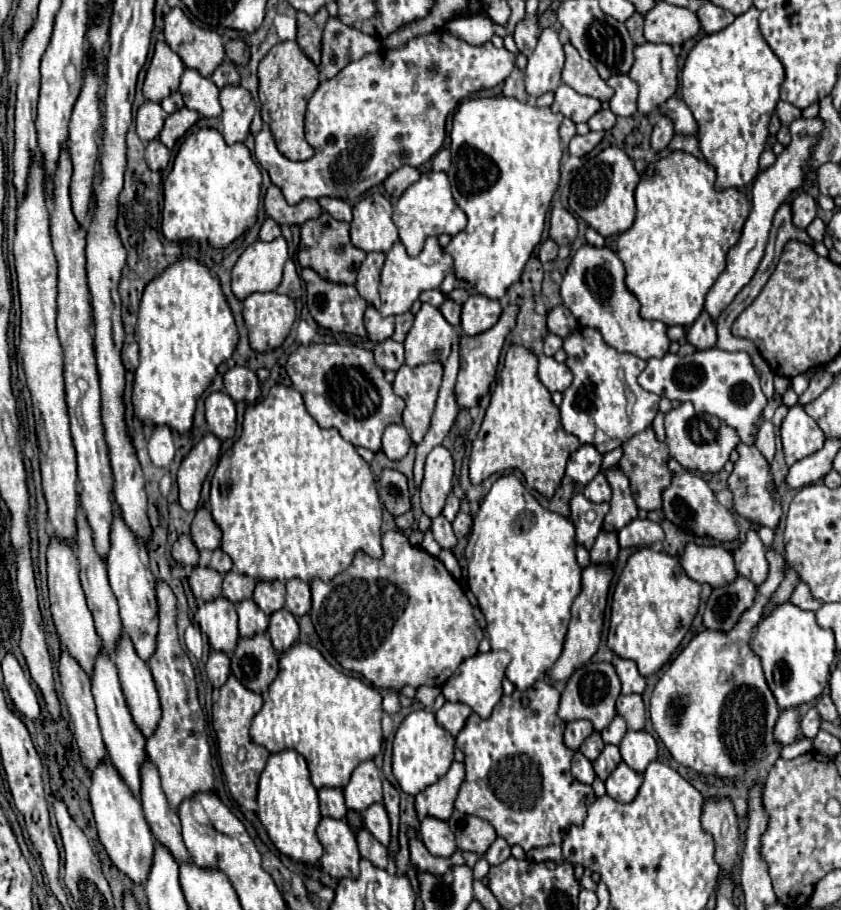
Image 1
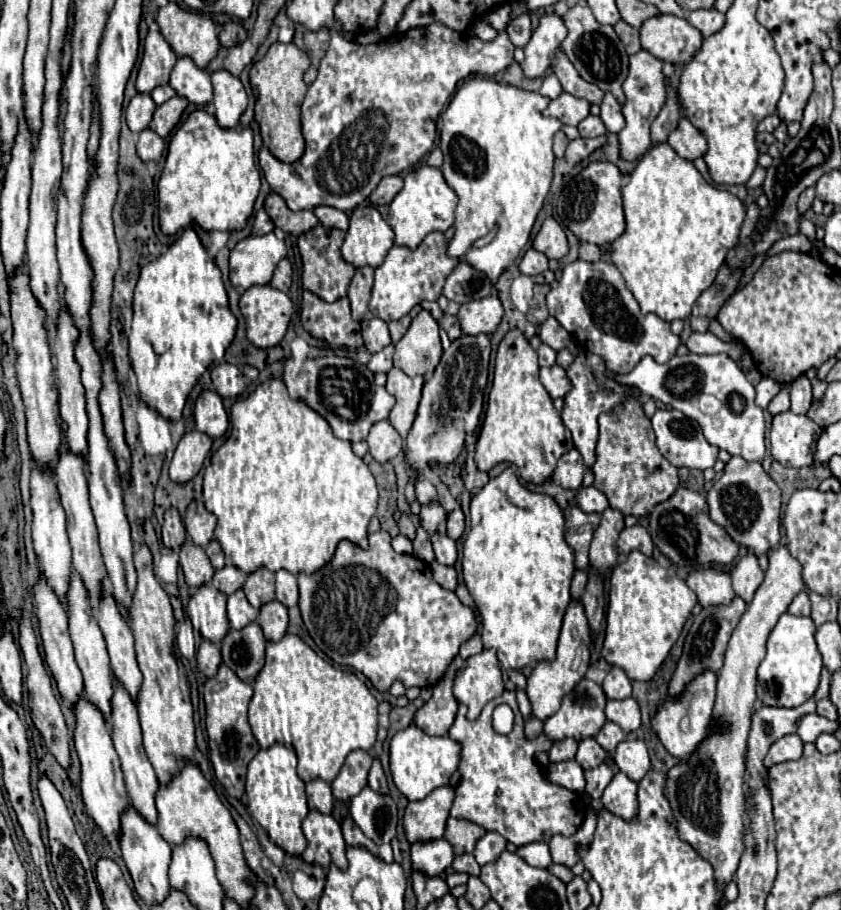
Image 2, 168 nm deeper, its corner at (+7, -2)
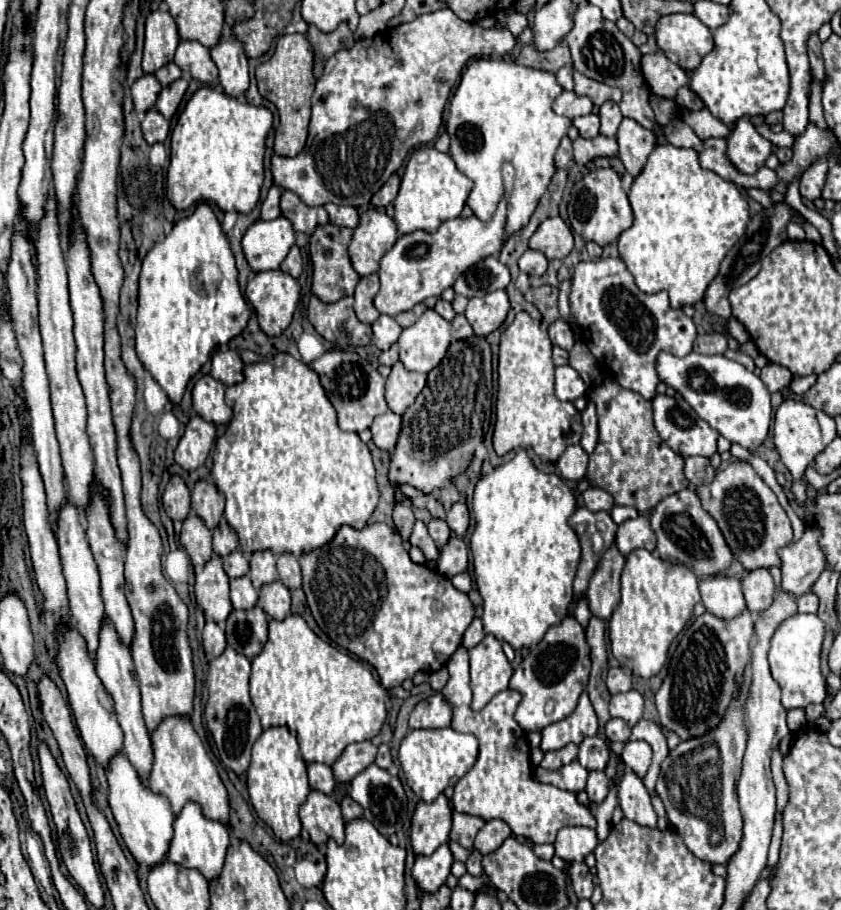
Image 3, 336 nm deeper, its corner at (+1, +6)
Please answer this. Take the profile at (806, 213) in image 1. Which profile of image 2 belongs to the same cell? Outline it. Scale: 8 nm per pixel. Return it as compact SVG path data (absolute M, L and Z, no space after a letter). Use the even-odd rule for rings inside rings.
M813 187L805 189L805 191L801 193L801 197L799 197L799 203L797 203L797 211L803 215L803 213L805 213L805 211L811 207L813 199L815 199L815 189L813 189Z

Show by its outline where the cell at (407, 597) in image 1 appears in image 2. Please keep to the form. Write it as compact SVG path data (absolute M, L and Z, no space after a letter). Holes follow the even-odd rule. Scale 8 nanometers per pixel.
M387 531L369 535L369 549L341 541L331 563L313 575L299 573L297 579L301 617L315 645L337 665L363 673L381 693L389 691L395 681L401 681L405 687L433 687L443 679L459 647L471 639L477 629L473 611L465 607L453 591L443 589L433 579L431 567L425 561L395 553Z

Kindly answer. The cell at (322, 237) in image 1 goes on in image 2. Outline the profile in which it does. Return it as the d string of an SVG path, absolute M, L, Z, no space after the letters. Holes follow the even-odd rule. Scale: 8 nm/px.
M317 225L317 227L301 233L299 241L297 241L301 261L303 261L303 273L301 273L303 287L313 291L315 295L319 295L321 299L325 299L329 303L347 295L347 287L349 287L351 277L355 273L355 267L341 257L343 239L345 239L345 233L341 229Z

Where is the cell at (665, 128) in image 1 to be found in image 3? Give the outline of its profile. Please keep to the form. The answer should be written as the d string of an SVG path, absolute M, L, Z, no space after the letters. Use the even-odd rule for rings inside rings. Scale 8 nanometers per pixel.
M681 87L681 89L677 91L675 101L677 101L677 105L681 105L681 107L685 107L685 109L691 109L691 111L697 111L697 109L703 109L703 107L705 107L703 101L701 101L701 97L697 97L697 95L691 91L691 87Z

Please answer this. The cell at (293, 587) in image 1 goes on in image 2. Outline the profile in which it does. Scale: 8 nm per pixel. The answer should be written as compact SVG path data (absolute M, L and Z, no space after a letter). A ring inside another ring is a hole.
M281 569L277 571L277 601L283 603L285 607L293 607L299 603L299 587L297 587L297 577L291 575L289 571Z

